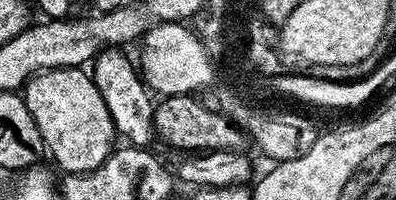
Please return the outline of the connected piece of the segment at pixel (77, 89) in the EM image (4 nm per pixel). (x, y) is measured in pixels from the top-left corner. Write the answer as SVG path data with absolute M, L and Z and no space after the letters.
M70 66L44 70L30 78L21 93L29 112L33 112L46 153L60 166L63 174L93 172L105 164L116 145L117 135L109 108L105 108L105 100L101 100L101 92L97 92L97 84L86 69Z

